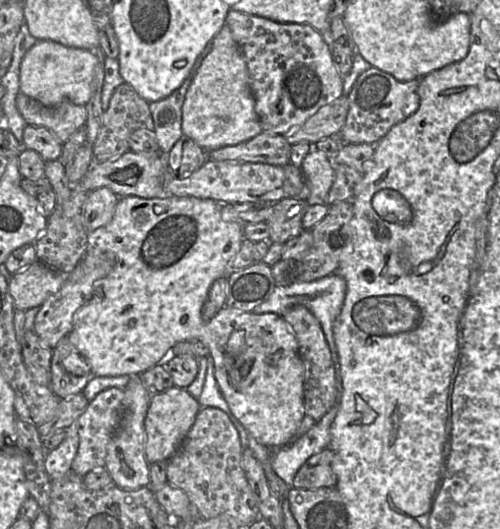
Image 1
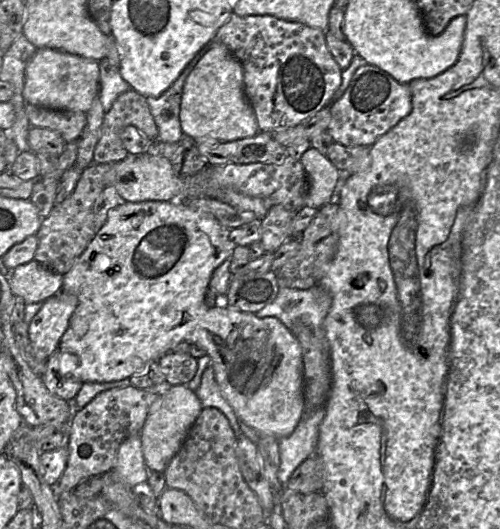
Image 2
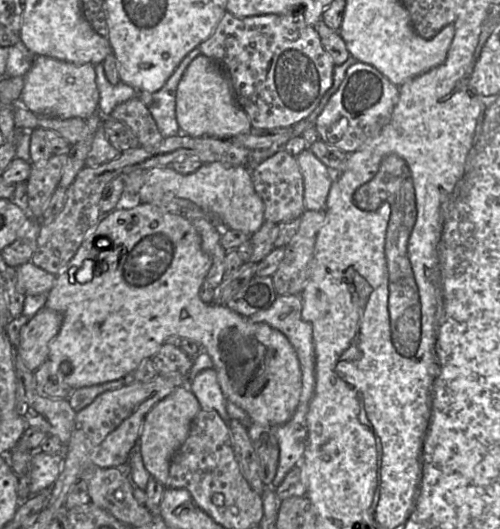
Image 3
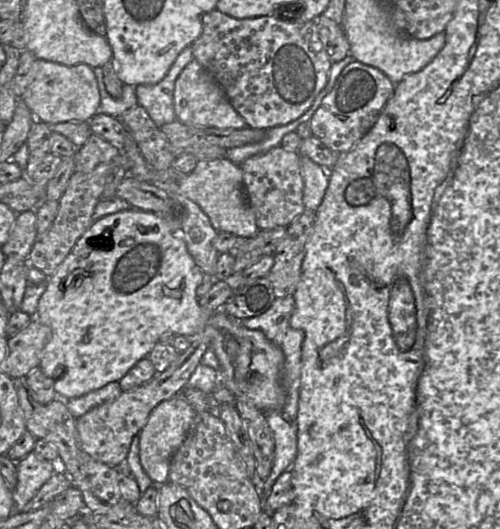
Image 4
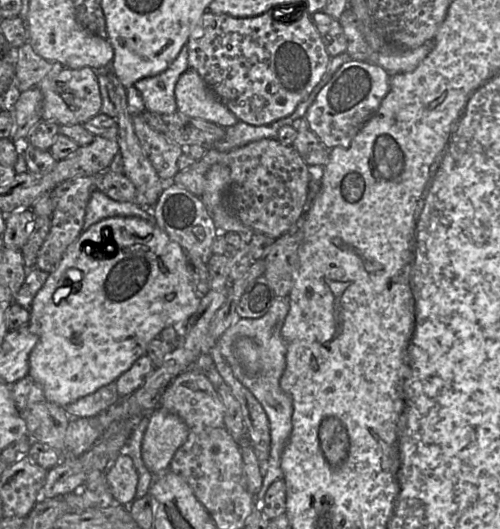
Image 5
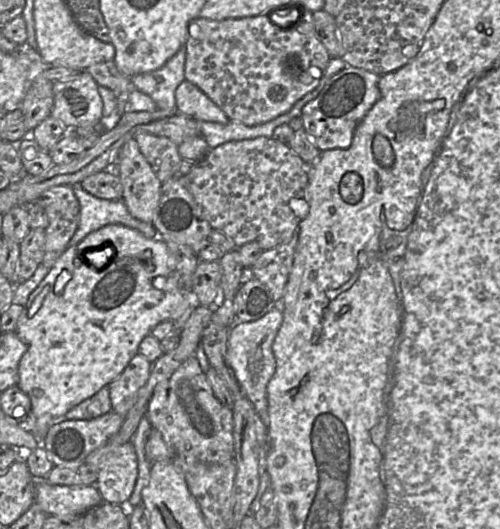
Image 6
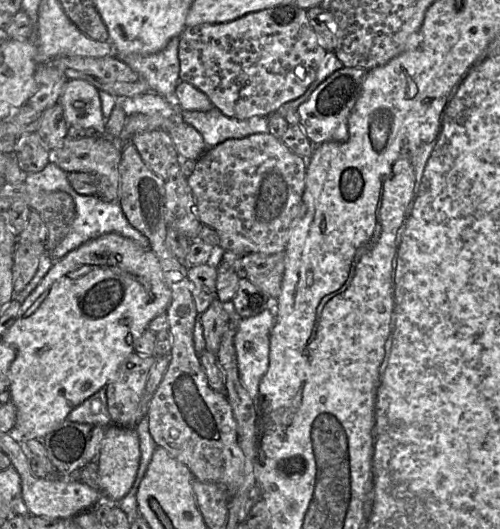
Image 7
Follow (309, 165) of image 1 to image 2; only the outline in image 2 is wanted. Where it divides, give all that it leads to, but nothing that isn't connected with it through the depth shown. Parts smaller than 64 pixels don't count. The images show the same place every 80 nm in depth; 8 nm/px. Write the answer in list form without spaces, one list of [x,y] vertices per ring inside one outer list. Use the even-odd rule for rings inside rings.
[[[313,147],[307,149],[299,161],[307,175],[307,205],[319,209],[332,202],[339,170]]]

